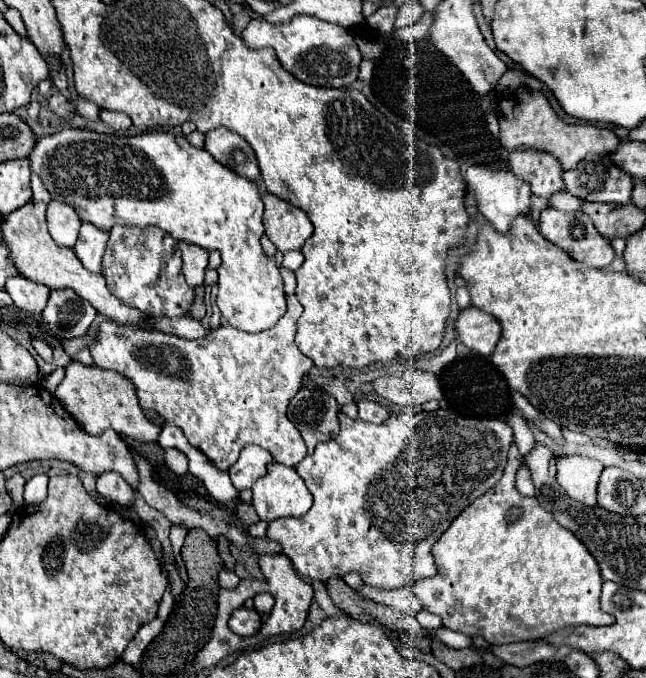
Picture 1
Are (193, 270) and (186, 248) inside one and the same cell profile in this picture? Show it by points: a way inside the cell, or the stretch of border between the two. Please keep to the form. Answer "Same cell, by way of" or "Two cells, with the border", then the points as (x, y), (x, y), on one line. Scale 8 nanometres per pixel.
Same cell, by way of (190, 259)

